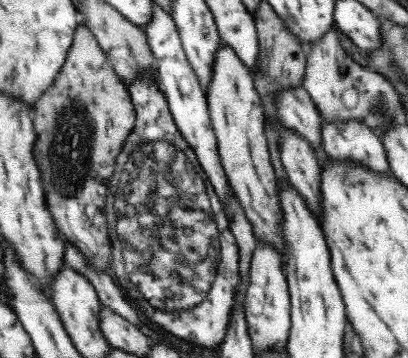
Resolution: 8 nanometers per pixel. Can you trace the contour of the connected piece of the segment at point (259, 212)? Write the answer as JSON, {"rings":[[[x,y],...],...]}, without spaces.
{"rings":[[[219,42],[213,52],[211,80],[207,86],[206,108],[216,142],[220,164],[236,201],[251,225],[256,241],[271,244],[281,257],[285,254],[285,242],[278,235],[281,209],[276,197],[276,179],[263,135],[263,106],[255,90],[250,69],[234,53],[234,48]]]}

